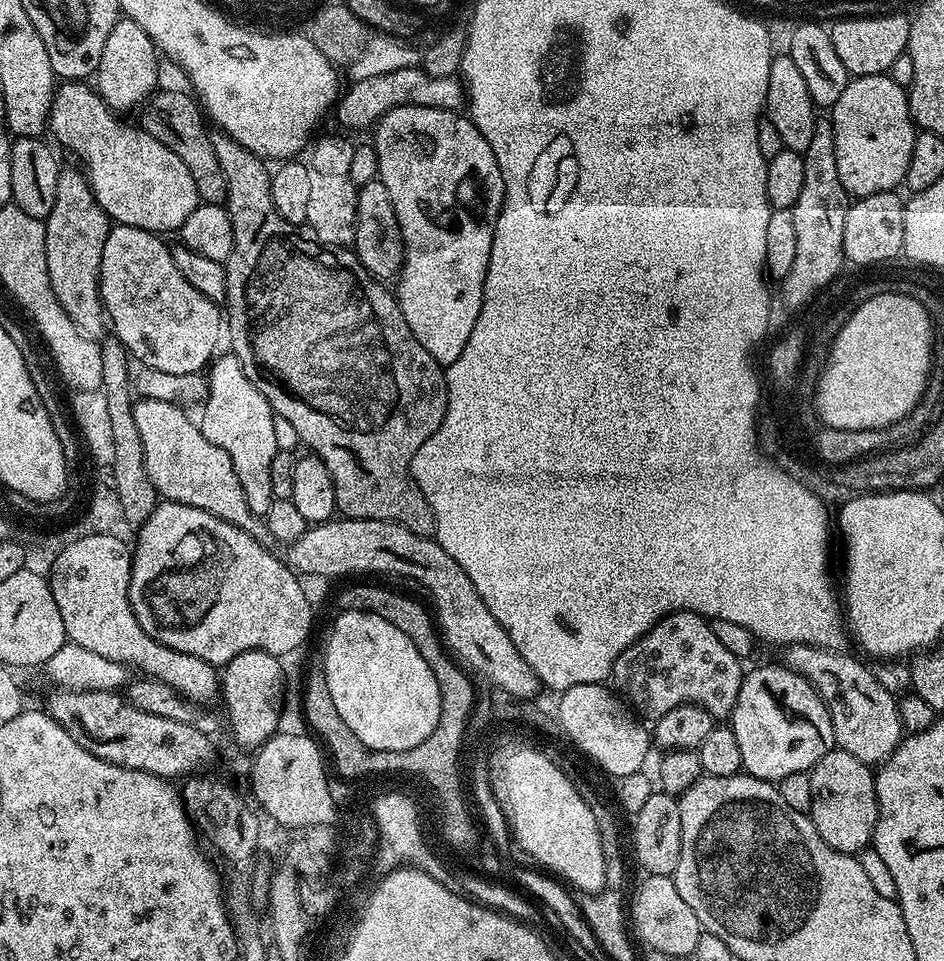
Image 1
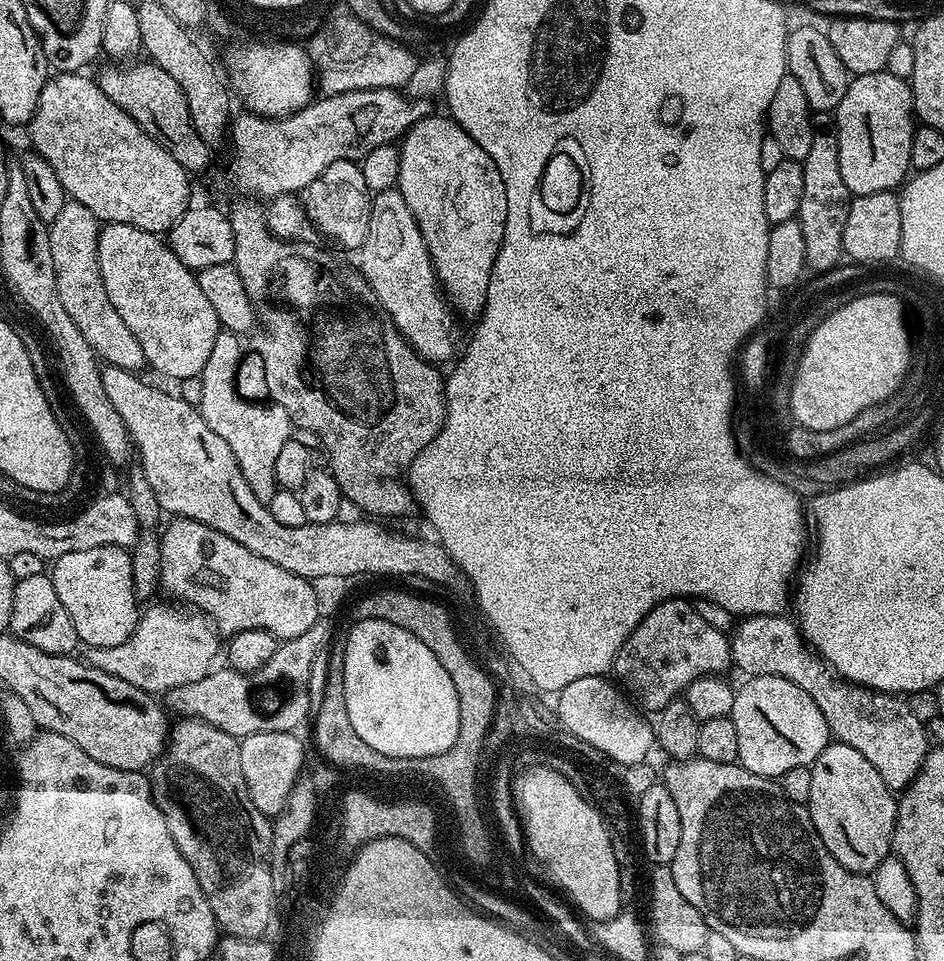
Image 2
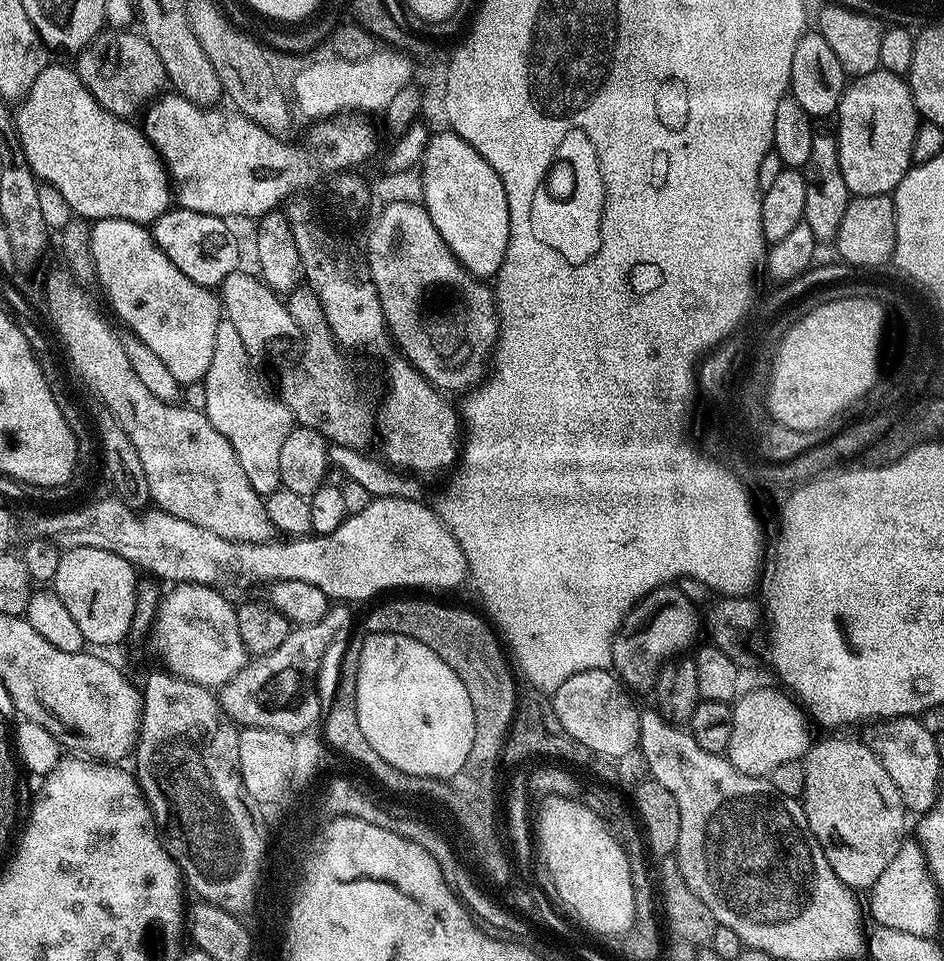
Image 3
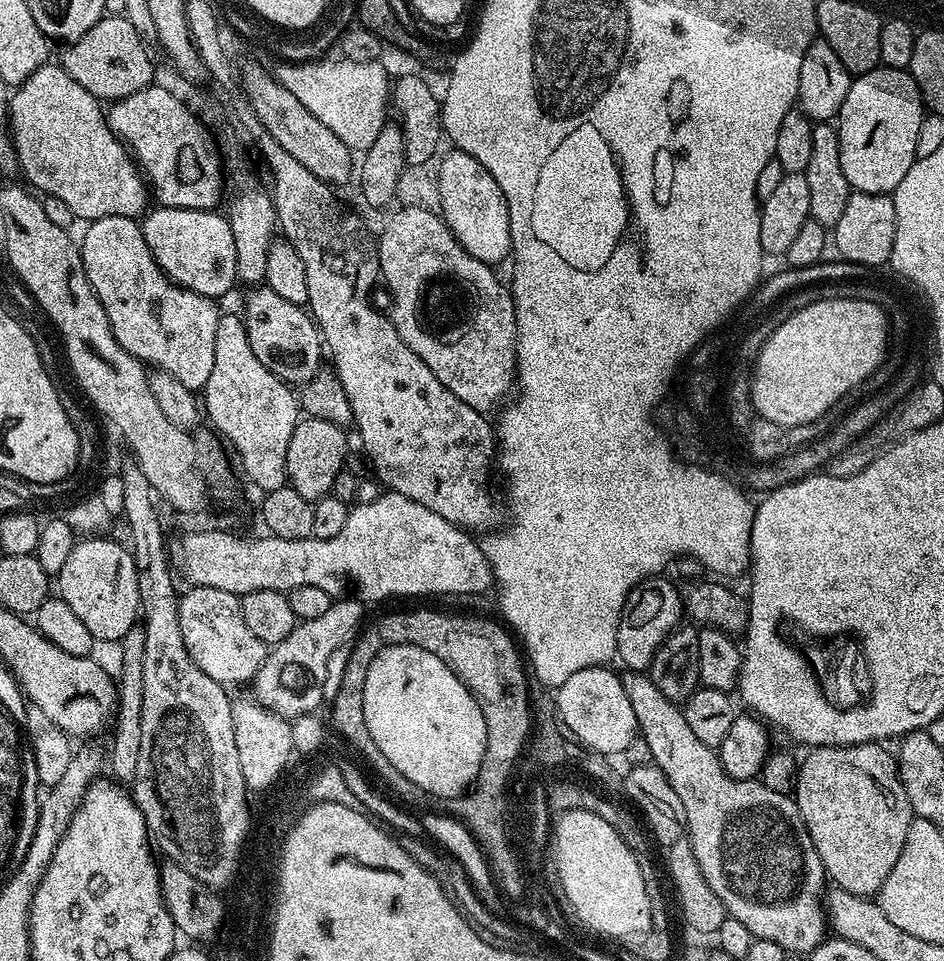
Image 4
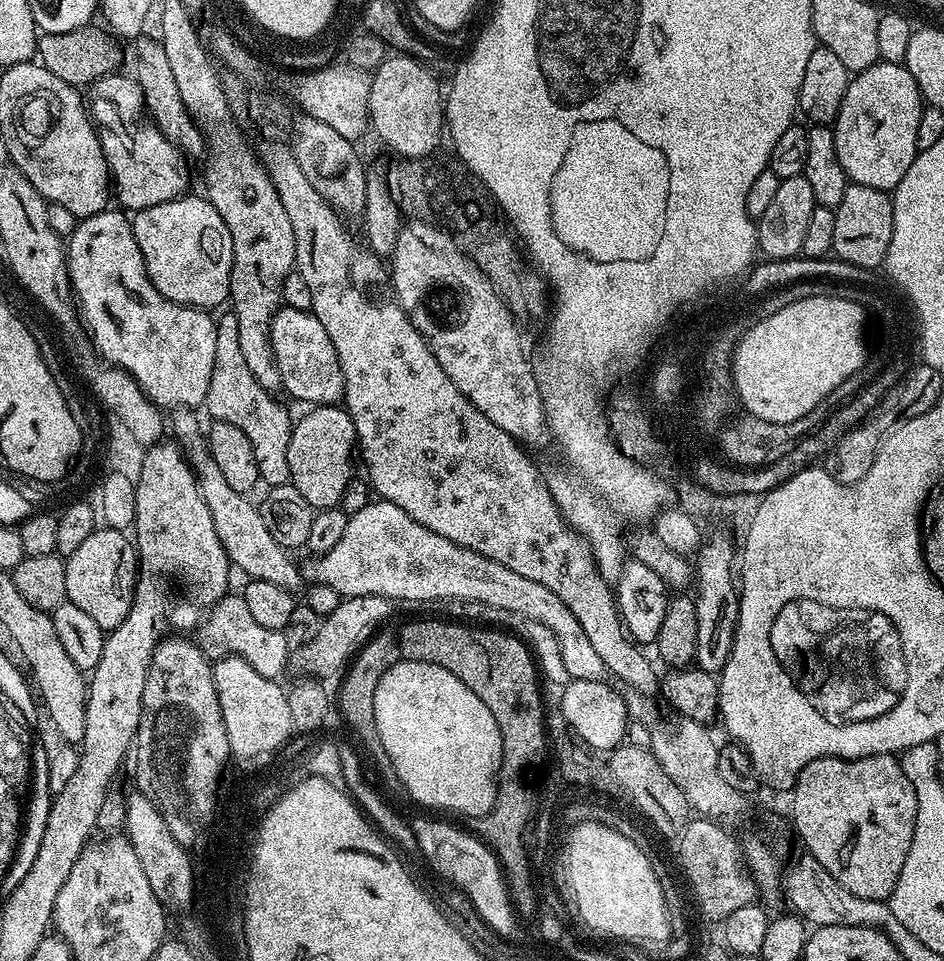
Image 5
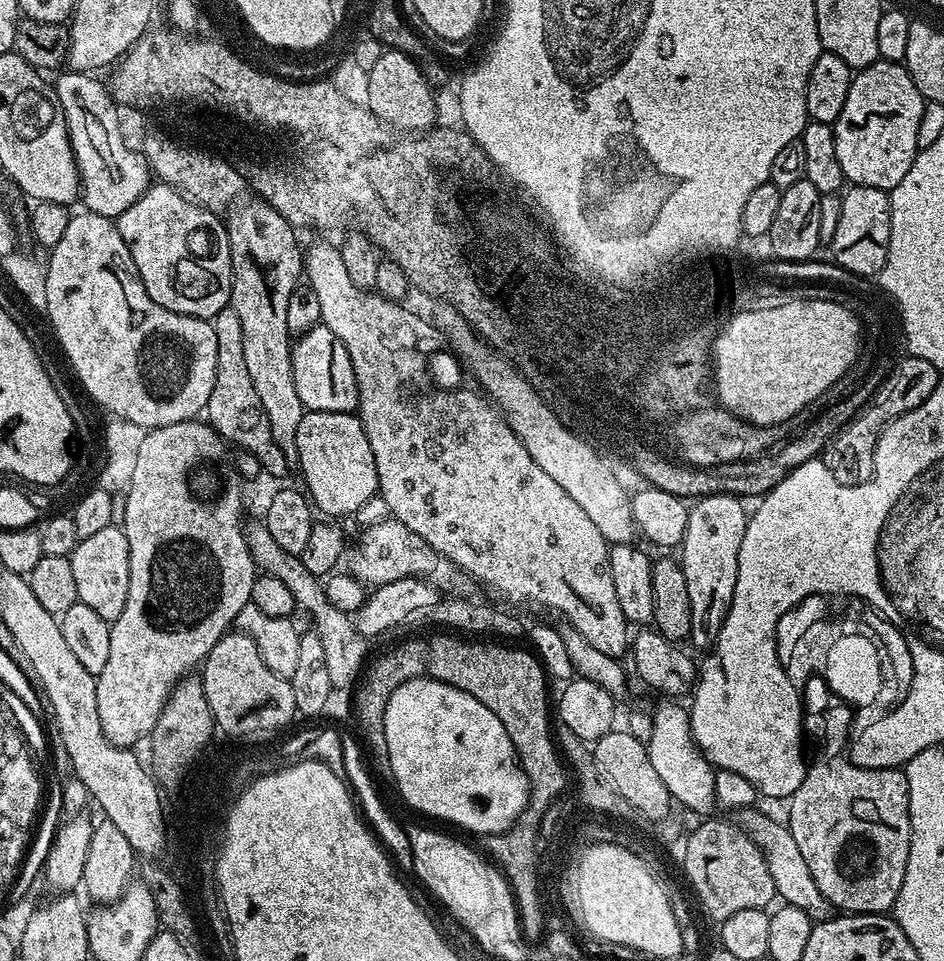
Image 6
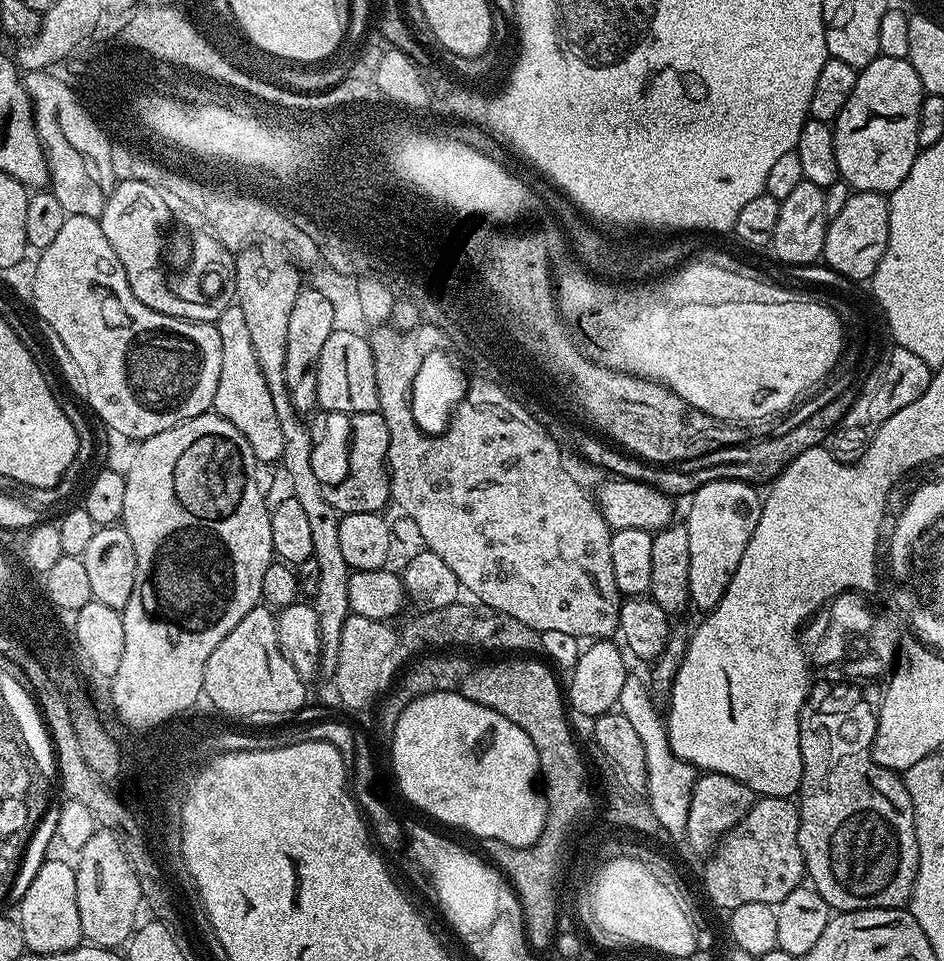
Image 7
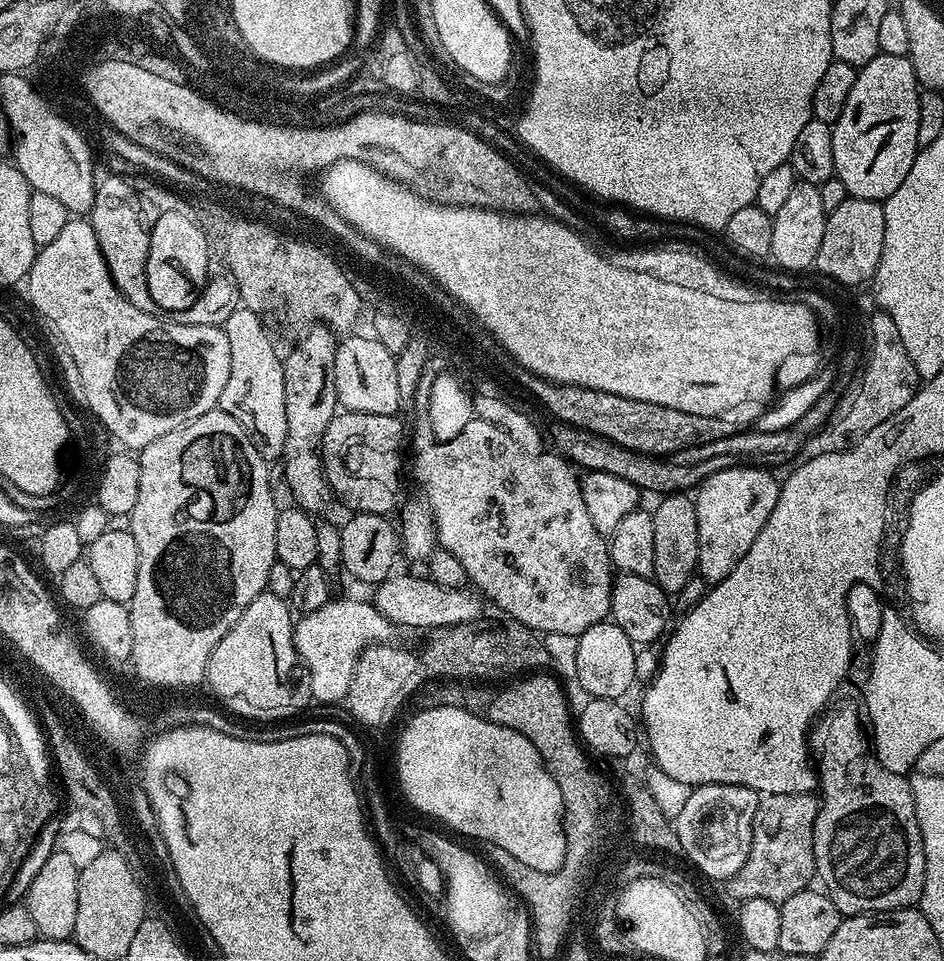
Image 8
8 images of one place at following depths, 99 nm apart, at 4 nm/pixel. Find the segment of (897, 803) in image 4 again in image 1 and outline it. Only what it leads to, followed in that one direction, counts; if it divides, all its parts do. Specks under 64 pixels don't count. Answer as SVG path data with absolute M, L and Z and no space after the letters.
M833 750L810 769L807 779L812 791L810 815L818 834L822 834L822 842L849 854L859 854L869 847L880 813L873 769L853 754Z

